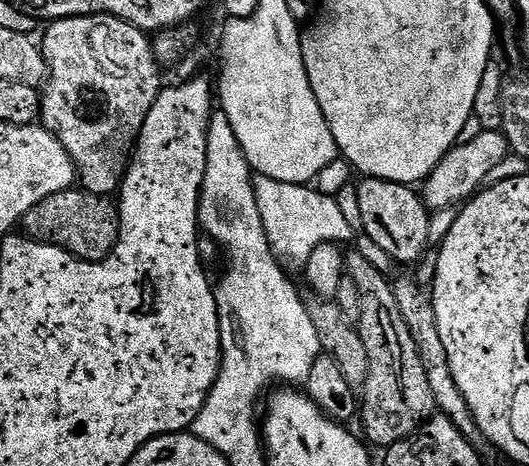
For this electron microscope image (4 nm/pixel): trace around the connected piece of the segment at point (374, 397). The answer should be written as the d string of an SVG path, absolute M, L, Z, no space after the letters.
M349 251L344 258L344 270L347 279L358 286L358 331L362 346L366 346L366 358L370 358L358 420L364 423L363 439L369 445L377 444L380 450L386 450L418 431L437 411L437 406L434 394L430 394L430 381L426 379L422 358L418 358L418 346L414 346L414 338L402 319L402 310L398 310L393 281L384 277L385 269L370 262L363 251Z

